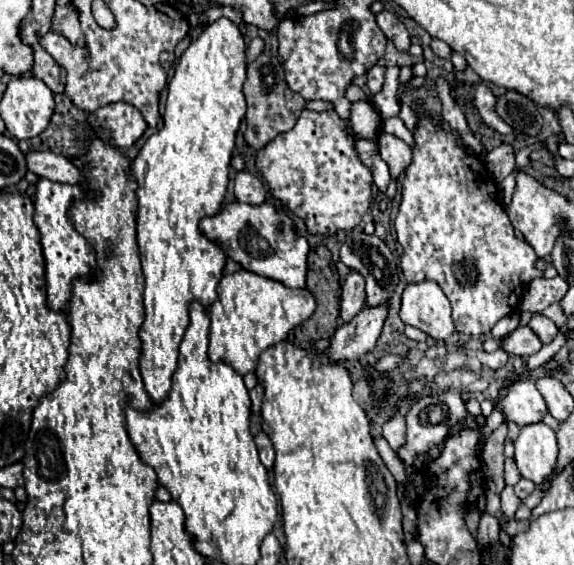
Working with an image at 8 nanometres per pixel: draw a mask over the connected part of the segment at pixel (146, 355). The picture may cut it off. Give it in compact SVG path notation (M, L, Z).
M219 18L213 24L207 24L175 62L175 74L169 82L163 128L145 142L139 156L131 164L131 176L137 180L139 186L137 244L145 278L145 322L139 332L143 342L139 366L145 390L149 392L153 402L161 402L171 388L171 376L177 368L179 344L185 334L185 328L189 326L189 302L199 300L205 308L209 308L209 304L217 300L215 288L221 280L227 256L215 242L207 240L199 232L199 220L203 216L219 212L225 198L229 162L235 148L235 134L247 110L245 96L241 90L247 78L245 68L247 56L239 26L227 18Z

